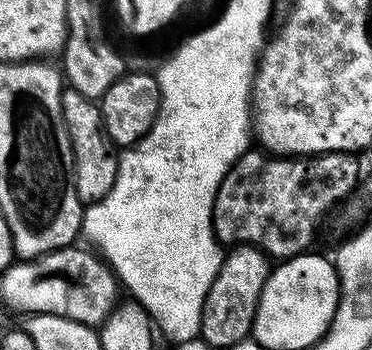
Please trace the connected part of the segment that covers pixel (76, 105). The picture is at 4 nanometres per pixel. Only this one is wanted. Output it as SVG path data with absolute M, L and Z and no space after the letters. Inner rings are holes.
M66 89L62 93L62 116L72 145L72 157L74 158L72 178L76 197L83 205L98 203L104 197L108 197L116 181L120 158L119 152L102 127L102 108L95 100L89 99L83 93Z

